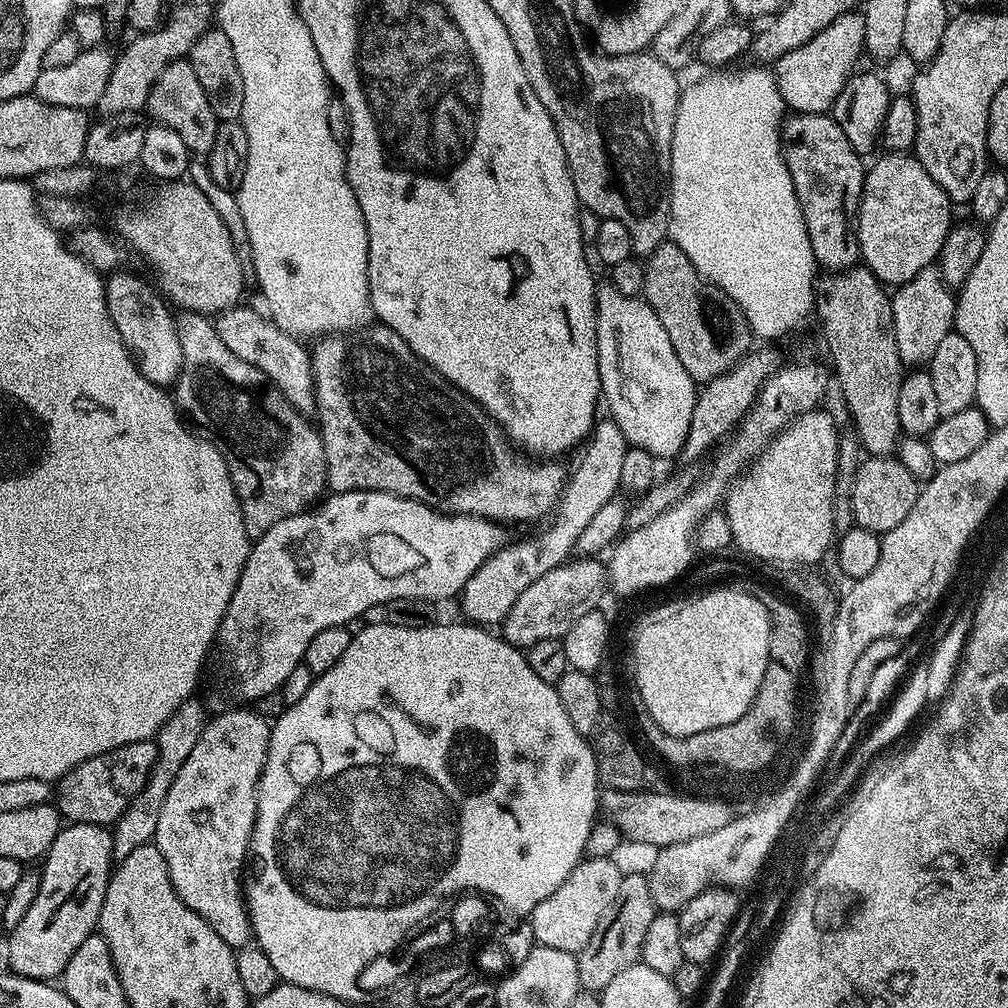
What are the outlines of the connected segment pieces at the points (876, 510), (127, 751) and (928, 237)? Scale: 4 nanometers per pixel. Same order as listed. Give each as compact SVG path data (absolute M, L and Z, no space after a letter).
M869 455L867 458L861 459L860 469L854 478L855 527L865 528L877 534L894 530L894 526L898 526L898 522L902 522L902 518L906 518L906 514L910 514L910 510L914 510L914 502L918 498L921 487L921 481L916 480L914 474L910 474L910 470L906 470L906 466L902 466L902 462L896 459L895 455Z
M155 739L130 742L106 754L86 758L86 762L74 766L74 770L60 777L55 785L54 803L61 817L73 824L115 825L116 819L130 806L142 786L146 786L155 761Z
M888 152L881 160L876 160L867 169L864 177L864 193L860 196L860 217L858 218L858 238L860 258L866 267L884 286L899 286L910 282L918 270L933 267L937 263L947 234L954 225L952 219L954 205L948 195L926 174L926 166L915 155L903 152Z

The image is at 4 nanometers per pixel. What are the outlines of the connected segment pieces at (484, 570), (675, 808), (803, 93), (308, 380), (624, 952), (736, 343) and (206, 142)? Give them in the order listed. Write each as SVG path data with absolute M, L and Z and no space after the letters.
M601 419L593 427L592 435L579 453L581 456L576 469L573 472L571 469L567 477L564 493L560 495L560 503L556 505L551 517L552 525L529 540L506 544L501 552L495 552L477 572L473 572L470 582L466 582L466 586L459 592L460 608L468 619L465 621L476 626L503 625L506 614L510 614L510 608L514 602L518 602L518 594L522 594L530 582L538 582L542 574L560 567L573 555L578 536L593 521L594 514L621 491L622 461L626 459L629 447L622 430L618 430L612 419Z
M604 788L600 793L600 812L628 840L630 838L636 844L653 844L656 850L714 834L732 820L731 806L727 799L712 800L716 798L668 791L623 792L617 788Z
M847 11L804 45L782 54L774 63L774 75L785 105L796 114L831 113L838 94L842 94L846 82L854 75L855 64L862 57L865 34L863 11Z
M244 307L227 308L226 311L215 317L214 323L218 338L222 338L222 343L231 352L238 354L238 358L242 358L242 362L250 362L250 366L258 366L258 370L262 370L262 374L266 374L266 378L283 394L286 402L290 402L290 406L294 406L294 410L298 410L303 416L311 417L316 411L316 387L312 377L312 358L309 349L303 348L300 345L303 343L297 337L278 327L263 311L255 312L252 308Z
M628 872L622 878L618 886L618 898L606 910L606 914L600 920L598 930L586 942L586 946L576 956L578 962L578 978L583 991L601 993L622 970L634 966L640 960L642 954L642 941L646 939L646 929L650 922L654 922L657 914L657 906L650 894L647 875L639 876L636 872Z
M665 242L646 257L642 296L654 314L658 314L658 322L662 322L670 343L674 345L678 362L686 366L686 374L690 374L697 385L703 386L726 374L726 370L747 356L753 347L752 328L734 298L706 280L694 262L690 262L674 243Z
M187 59L175 60L158 74L146 105L146 112L155 123L170 126L170 130L178 130L182 134L182 142L186 142L189 153L197 157L207 157L209 150L214 146L217 118L214 110L210 110L210 102L206 102L206 94L194 75L194 66Z

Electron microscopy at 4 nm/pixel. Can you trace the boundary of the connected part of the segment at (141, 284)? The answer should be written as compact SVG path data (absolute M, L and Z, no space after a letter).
M117 270L104 280L110 318L126 350L132 353L138 370L146 378L150 378L150 382L161 386L175 385L182 370L182 342L178 342L173 309L149 281L148 285L142 277L135 276L136 274L132 270Z

